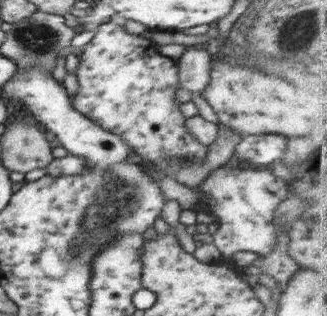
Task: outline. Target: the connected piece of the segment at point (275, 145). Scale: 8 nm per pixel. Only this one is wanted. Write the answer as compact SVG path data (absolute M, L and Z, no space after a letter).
M283 134L244 135L236 146L234 156L240 162L262 166L281 158L287 150L288 139Z

